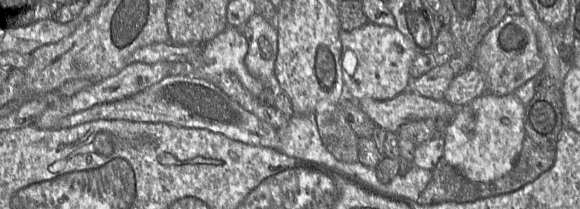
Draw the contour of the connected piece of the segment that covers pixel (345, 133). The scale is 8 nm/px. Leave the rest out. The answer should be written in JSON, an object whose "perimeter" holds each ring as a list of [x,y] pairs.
{"perimeter":[[[320,101],[314,116],[324,147],[339,161],[358,161],[358,136],[346,121],[338,105]]]}

